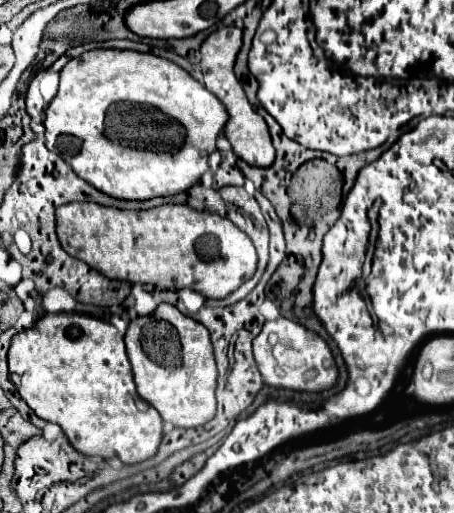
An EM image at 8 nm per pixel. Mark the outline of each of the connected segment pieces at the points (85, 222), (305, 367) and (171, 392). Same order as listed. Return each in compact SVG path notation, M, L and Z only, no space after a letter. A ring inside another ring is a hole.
M69 202L57 208L57 238L61 248L77 260L105 274L109 280L127 280L131 284L155 284L165 290L191 288L205 298L225 298L247 282L257 270L257 252L245 232L233 222L193 210L187 204L163 204L151 210L119 210L95 202Z
M283 316L263 324L263 330L253 340L253 356L263 382L273 388L293 392L323 392L333 388L339 378L337 362L327 342L299 322Z
M159 304L153 314L137 316L129 324L125 346L139 396L149 402L165 422L177 428L193 428L207 424L215 416L217 366L205 326L181 314L171 304Z

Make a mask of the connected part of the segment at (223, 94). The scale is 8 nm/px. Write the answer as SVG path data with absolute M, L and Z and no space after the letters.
M219 28L213 34L207 36L207 40L201 44L201 70L205 76L205 86L209 92L213 92L225 106L229 112L229 122L225 126L225 136L233 146L233 152L245 160L251 166L259 166L259 168L269 168L275 160L275 148L271 144L271 136L269 136L269 128L267 122L251 108L241 82L237 80L233 66L235 66L235 58L237 52L241 50L241 30L239 28Z

